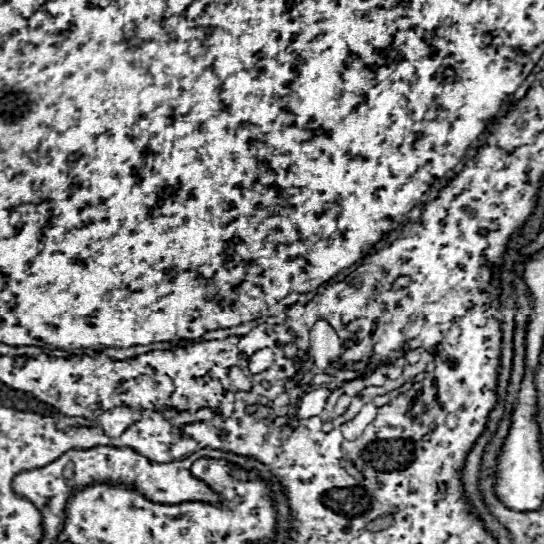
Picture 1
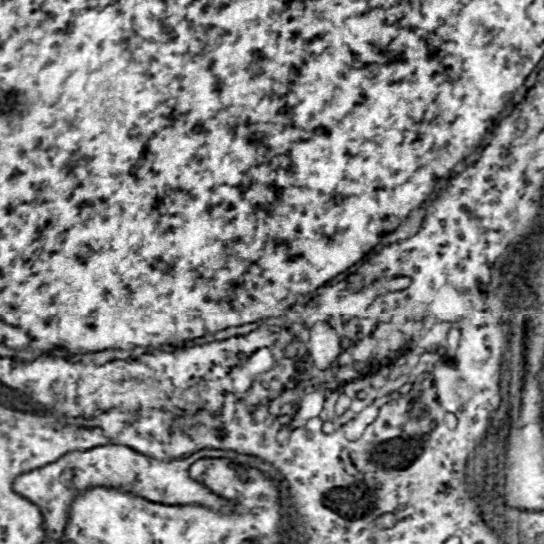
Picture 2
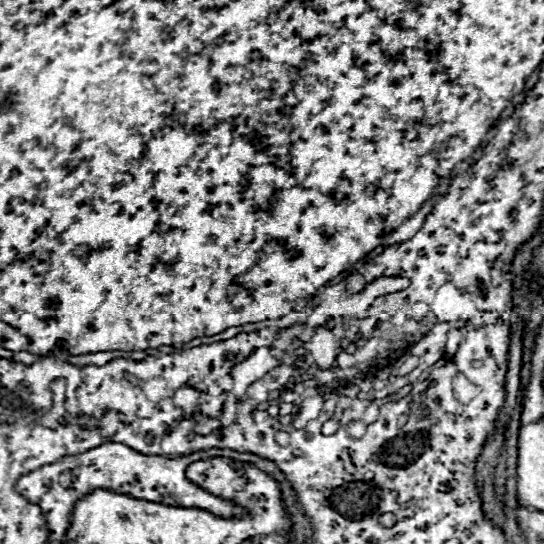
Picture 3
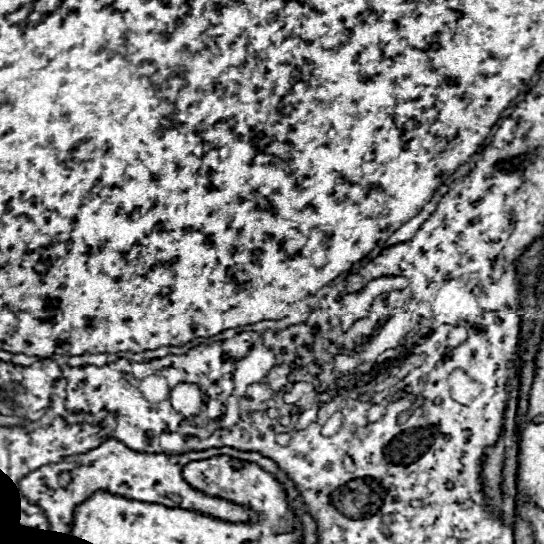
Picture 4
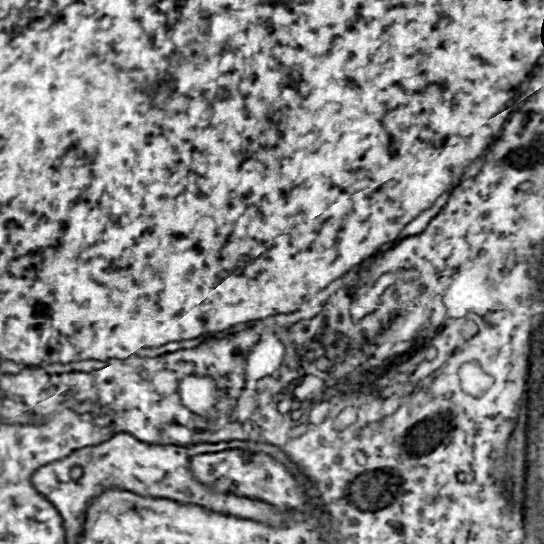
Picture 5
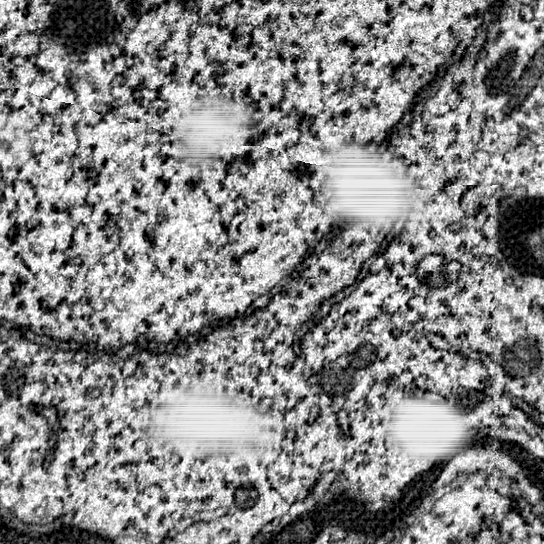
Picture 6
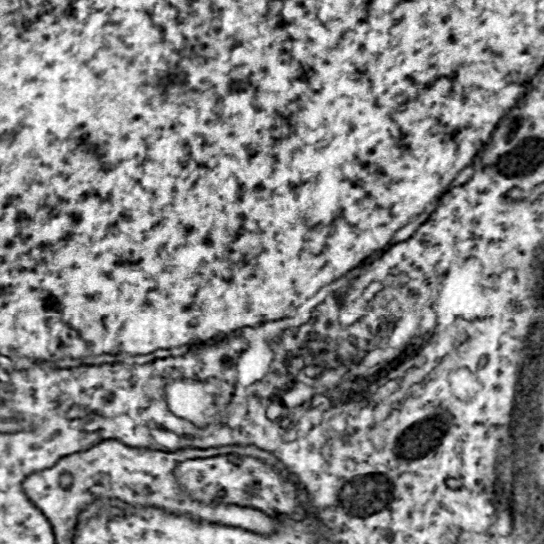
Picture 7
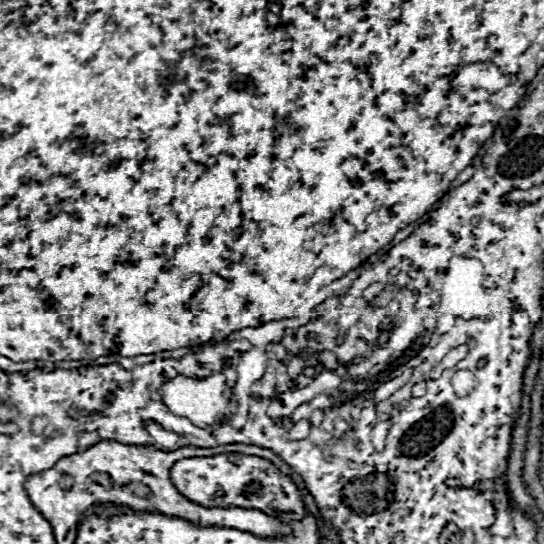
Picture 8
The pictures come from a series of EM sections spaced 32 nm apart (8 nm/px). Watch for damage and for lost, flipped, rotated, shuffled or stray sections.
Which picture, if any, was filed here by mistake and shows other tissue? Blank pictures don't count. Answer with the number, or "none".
6

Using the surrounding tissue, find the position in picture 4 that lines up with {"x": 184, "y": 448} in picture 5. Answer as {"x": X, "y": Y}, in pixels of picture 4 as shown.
{"x": 173, "y": 454}

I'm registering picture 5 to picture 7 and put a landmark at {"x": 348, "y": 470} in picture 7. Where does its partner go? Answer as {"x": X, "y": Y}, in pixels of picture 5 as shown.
{"x": 359, "y": 464}

